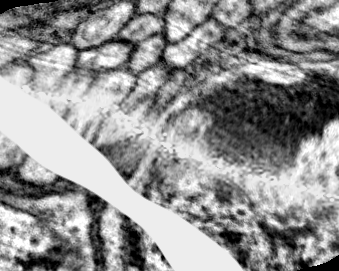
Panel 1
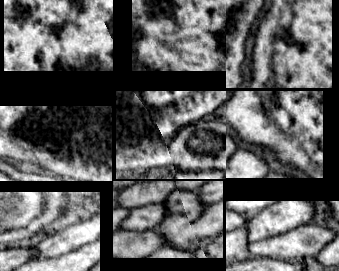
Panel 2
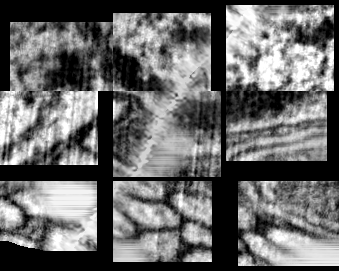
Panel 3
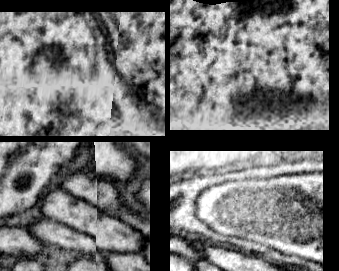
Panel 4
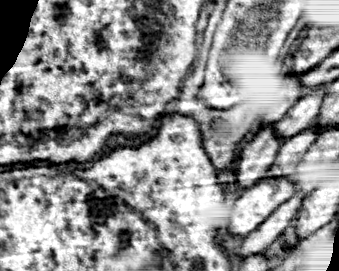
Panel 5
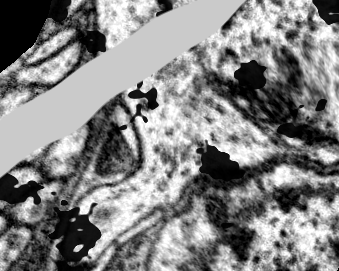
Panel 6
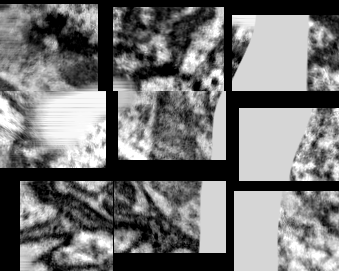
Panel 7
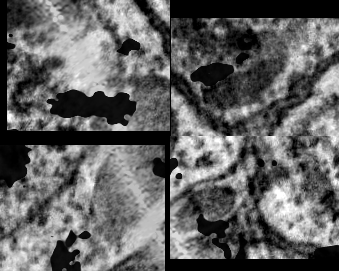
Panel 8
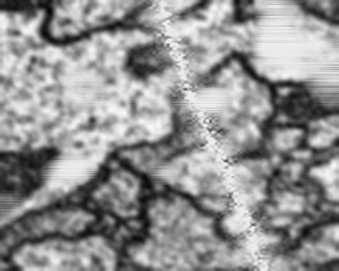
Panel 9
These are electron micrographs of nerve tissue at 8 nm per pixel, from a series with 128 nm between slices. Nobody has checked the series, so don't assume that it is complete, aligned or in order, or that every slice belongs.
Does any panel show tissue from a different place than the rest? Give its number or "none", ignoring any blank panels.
9

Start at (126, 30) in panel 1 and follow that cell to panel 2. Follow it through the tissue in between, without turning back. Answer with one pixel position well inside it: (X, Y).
(130, 245)

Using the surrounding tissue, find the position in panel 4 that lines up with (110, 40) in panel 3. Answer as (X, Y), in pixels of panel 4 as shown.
(98, 22)

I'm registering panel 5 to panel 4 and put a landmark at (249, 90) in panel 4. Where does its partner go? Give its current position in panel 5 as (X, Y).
(139, 35)

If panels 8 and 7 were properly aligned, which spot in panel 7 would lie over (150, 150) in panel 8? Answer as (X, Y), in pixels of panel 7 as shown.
(166, 108)

